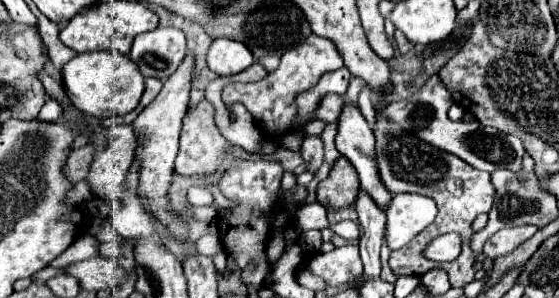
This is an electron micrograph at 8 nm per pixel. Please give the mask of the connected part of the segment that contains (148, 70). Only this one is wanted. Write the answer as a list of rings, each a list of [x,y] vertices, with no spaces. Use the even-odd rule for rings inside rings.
[[[157,27],[135,37],[129,57],[137,63],[143,77],[165,81],[185,57],[185,35],[175,27]]]

